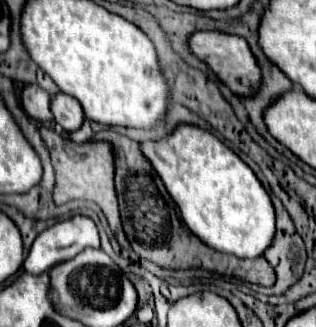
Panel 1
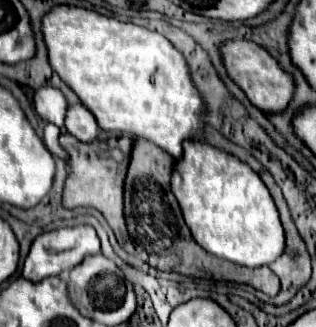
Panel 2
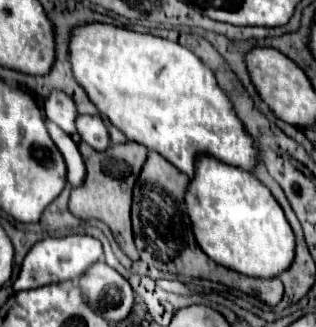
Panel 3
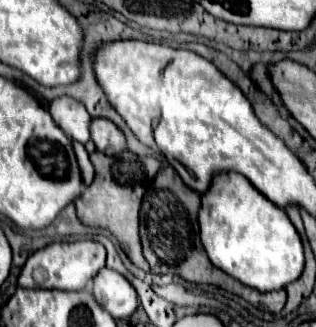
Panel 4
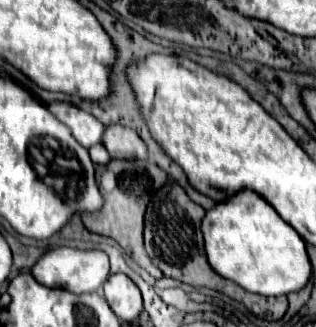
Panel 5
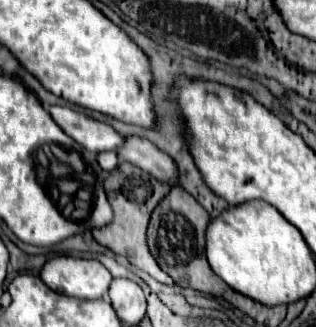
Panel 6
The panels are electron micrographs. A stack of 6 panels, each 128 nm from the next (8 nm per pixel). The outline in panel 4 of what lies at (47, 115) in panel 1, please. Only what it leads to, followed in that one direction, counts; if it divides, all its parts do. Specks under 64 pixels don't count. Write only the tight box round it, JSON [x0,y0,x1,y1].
[48,96,90,144]

